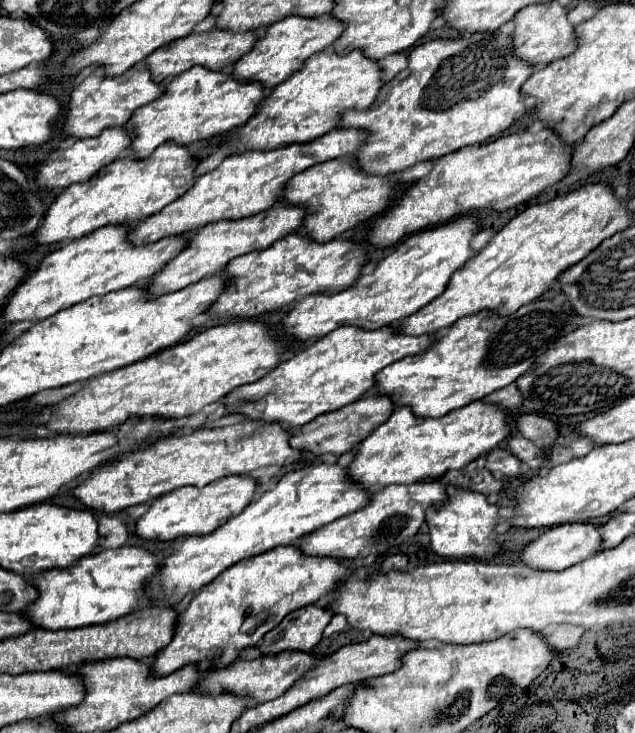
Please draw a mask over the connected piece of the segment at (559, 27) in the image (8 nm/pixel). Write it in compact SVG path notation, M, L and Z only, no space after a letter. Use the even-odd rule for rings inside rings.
M558 1L524 7L520 13L516 13L514 23L514 55L532 65L544 65L562 59L578 49L576 25L568 21L568 9Z

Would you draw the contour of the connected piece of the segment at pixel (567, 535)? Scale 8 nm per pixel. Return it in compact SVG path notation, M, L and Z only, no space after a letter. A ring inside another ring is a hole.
M566 523L556 525L548 529L544 535L534 539L522 555L522 563L534 567L534 569L566 569L570 565L576 565L588 557L594 557L598 553L598 545L602 545L602 531L594 523Z

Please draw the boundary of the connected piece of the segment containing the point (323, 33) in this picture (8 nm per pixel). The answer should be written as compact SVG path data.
M290 15L278 23L272 23L264 37L256 41L250 53L246 53L232 69L236 79L242 81L262 81L266 87L276 87L278 83L286 81L290 75L294 75L306 59L326 47L330 47L346 29L346 23L334 19L334 15L326 17L300 17L300 15Z

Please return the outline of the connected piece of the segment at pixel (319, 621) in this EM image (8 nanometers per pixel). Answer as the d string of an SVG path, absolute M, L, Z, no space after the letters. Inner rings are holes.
M306 605L286 615L284 621L266 633L258 643L262 655L276 655L286 649L310 651L320 639L324 627L330 623L334 613L322 605Z

